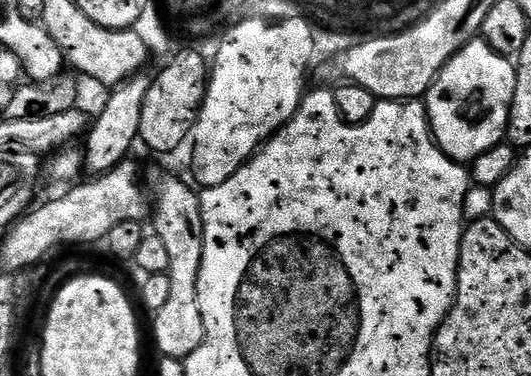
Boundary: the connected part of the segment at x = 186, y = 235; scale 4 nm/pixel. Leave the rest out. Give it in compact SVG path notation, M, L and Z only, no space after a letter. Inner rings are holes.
M165 174L154 184L153 190L151 186L151 198L155 203L151 214L152 229L167 248L167 273L171 280L171 293L167 296L167 304L163 304L163 308L159 308L152 315L153 338L164 357L182 360L189 358L191 352L195 352L195 348L199 348L199 344L203 344L205 339L203 316L199 312L199 268L203 264L205 225L198 191L186 182L180 182L179 179Z

